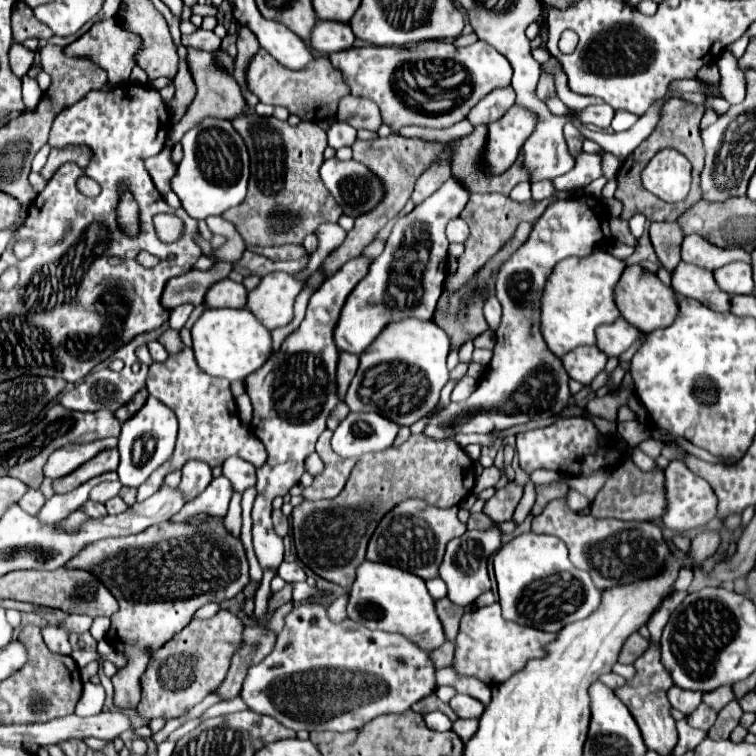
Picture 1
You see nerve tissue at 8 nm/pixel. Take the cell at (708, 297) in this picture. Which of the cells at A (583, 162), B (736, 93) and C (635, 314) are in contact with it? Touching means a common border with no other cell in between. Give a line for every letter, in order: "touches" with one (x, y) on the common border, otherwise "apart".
A: apart
B: apart
C: touches (674, 291)

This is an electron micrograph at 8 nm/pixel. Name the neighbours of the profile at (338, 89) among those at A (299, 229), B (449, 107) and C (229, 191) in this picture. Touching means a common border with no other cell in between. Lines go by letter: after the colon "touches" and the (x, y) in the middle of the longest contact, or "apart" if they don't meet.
A: touches (310, 121)
B: touches (340, 72)
C: apart

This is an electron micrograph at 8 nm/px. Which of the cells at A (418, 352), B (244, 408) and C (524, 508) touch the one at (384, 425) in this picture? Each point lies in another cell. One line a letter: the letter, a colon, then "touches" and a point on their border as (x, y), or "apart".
A: touches (377, 413)
B: apart
C: apart

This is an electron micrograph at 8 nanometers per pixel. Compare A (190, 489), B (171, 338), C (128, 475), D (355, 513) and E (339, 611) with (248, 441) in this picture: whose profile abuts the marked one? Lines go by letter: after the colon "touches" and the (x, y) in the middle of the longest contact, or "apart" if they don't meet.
A: touches (199, 461)
B: touches (176, 352)
C: touches (176, 434)
D: apart
E: apart

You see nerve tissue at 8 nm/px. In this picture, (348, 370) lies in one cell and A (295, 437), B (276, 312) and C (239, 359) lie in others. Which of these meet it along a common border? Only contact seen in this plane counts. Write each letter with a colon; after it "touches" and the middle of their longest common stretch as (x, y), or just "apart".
A: touches (335, 377)
B: apart
C: apart

